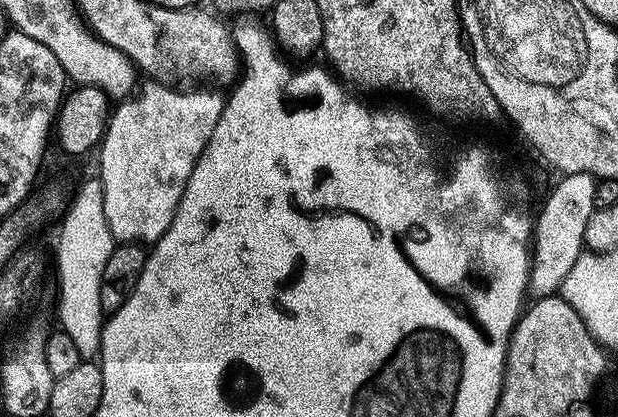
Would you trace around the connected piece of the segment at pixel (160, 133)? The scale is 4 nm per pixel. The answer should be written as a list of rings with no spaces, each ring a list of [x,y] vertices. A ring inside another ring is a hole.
[[[155,85],[159,86],[143,86],[138,93],[124,101],[110,115],[107,123],[107,133],[104,134],[101,149],[98,151],[98,177],[105,192],[107,218],[175,219],[175,213],[183,205],[195,165],[210,144],[213,132],[223,115],[224,99],[219,99],[211,90],[191,90],[188,94],[182,94],[179,90],[170,90],[167,87],[170,85]]]

